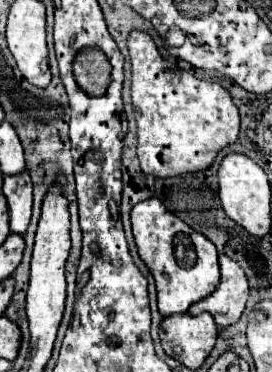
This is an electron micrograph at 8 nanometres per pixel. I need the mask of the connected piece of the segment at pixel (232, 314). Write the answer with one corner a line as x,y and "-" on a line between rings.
220,255
220,273
222,277
216,291
204,297
204,301
190,305
188,313
200,315
208,311
212,313
216,325
222,329
240,319
248,299
248,279
246,273
242,273
242,267
226,255

